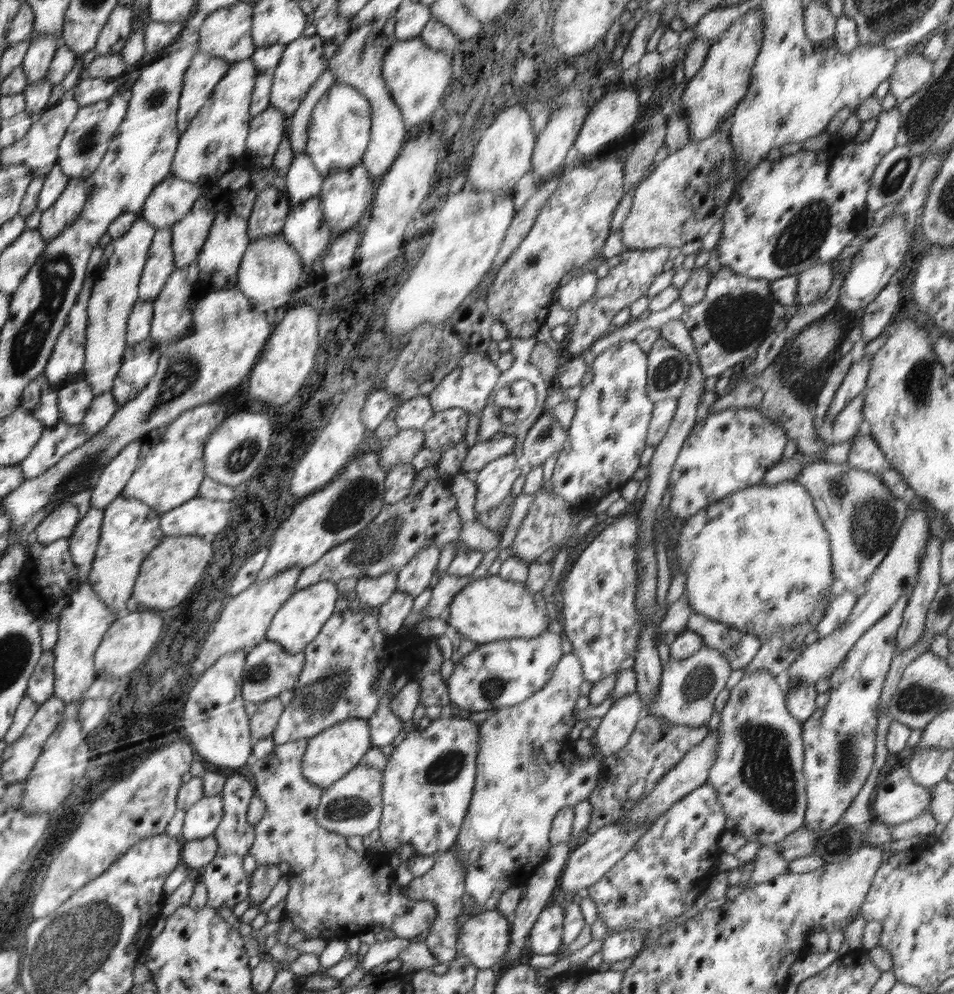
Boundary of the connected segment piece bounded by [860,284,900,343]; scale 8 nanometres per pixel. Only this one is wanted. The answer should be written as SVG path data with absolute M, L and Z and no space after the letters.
M887 284L878 296L861 310L862 338L868 343L882 334L900 302L900 286Z

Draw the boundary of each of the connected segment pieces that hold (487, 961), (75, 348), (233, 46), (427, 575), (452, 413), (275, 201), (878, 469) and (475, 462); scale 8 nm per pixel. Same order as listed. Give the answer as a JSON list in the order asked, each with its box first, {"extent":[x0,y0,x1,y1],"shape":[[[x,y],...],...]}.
[{"extent":[458,910,510,969],"shape":[[[496,910],[469,918],[458,931],[458,951],[477,969],[497,968],[506,954],[510,923]]]},{"extent":[43,276,95,387],"shape":[[[88,276],[77,296],[74,306],[68,313],[64,336],[60,336],[60,344],[56,344],[56,352],[52,360],[48,360],[48,372],[43,378],[48,384],[59,387],[62,380],[76,374],[84,366],[84,340],[86,338],[86,308],[91,300],[95,276]]]},{"extent":[199,2,256,64],"shape":[[[237,2],[232,6],[218,8],[212,12],[199,27],[199,50],[222,57],[228,64],[250,59],[256,46],[252,42],[252,3]]]},{"extent":[397,545,441,598],"shape":[[[436,545],[421,548],[414,558],[397,572],[397,590],[416,598],[429,587],[437,570],[441,550]]]},{"extent":[423,408,469,451],"shape":[[[452,408],[446,412],[434,413],[423,426],[424,446],[423,449],[432,449],[445,451],[451,447],[451,441],[460,440],[465,435],[469,416],[464,409]]]},{"extent":[247,186,289,241],"shape":[[[266,186],[257,190],[247,226],[248,238],[253,241],[263,236],[280,233],[289,210],[288,197],[277,188]]]},{"extent":[846,434,889,474],"shape":[[[857,434],[852,439],[852,447],[846,461],[851,468],[876,474],[881,474],[889,464],[875,440],[870,435],[864,436],[864,434]]]},{"extent":[459,435,518,474],"shape":[[[505,435],[500,440],[491,439],[490,441],[476,443],[474,447],[470,447],[467,450],[459,472],[465,474],[467,472],[474,472],[474,470],[479,471],[489,462],[512,453],[516,442],[518,442],[516,437]]]}]

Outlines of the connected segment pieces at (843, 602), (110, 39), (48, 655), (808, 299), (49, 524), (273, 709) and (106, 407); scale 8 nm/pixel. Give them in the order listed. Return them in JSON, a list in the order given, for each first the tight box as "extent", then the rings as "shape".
[{"extent":[817,591,858,640],"shape":[[[844,591],[828,604],[824,618],[817,626],[819,639],[823,640],[826,636],[830,636],[844,624],[856,604],[857,597],[858,594],[852,591]]]},{"extent":[93,5,134,56],"shape":[[[118,5],[99,35],[93,48],[98,56],[120,53],[131,36],[134,13],[132,6]]]},{"extent":[26,649,54,705],"shape":[[[53,649],[44,651],[44,654],[40,655],[38,666],[32,672],[30,682],[27,684],[26,696],[30,697],[39,705],[54,696],[54,661]]]},{"extent":[797,259,834,307],"shape":[[[834,259],[831,262],[815,264],[814,268],[809,268],[797,275],[797,304],[805,307],[827,292],[833,281],[833,262]]]},{"extent":[35,504,80,544],"shape":[[[59,504],[47,519],[35,528],[36,540],[40,544],[50,544],[58,539],[69,537],[79,523],[80,514],[76,505]]]},{"extent":[250,697,284,744],"shape":[[[278,697],[257,704],[257,710],[250,718],[252,744],[272,736],[284,707]]]},{"extent":[82,392,121,439],"shape":[[[104,392],[100,396],[95,396],[95,399],[92,400],[91,409],[87,412],[82,422],[84,434],[87,435],[86,438],[90,439],[100,433],[120,408],[121,405],[114,400],[112,392]]]}]

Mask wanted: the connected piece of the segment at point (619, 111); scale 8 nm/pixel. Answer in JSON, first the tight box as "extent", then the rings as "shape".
{"extent":[573,86,642,156],"shape":[[[638,86],[624,88],[624,90],[608,94],[608,96],[604,95],[586,115],[586,120],[583,122],[573,144],[577,152],[580,152],[583,156],[587,156],[592,152],[596,153],[602,146],[614,141],[617,136],[621,137],[624,133],[629,132],[642,109],[638,97]]]}

